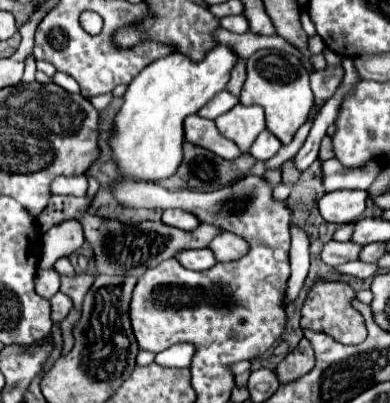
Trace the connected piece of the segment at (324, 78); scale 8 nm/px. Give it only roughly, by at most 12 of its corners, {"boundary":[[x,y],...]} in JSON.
{"boundary":[[324,52],[326,70],[312,72],[314,106],[326,102],[342,78],[340,56]]}

